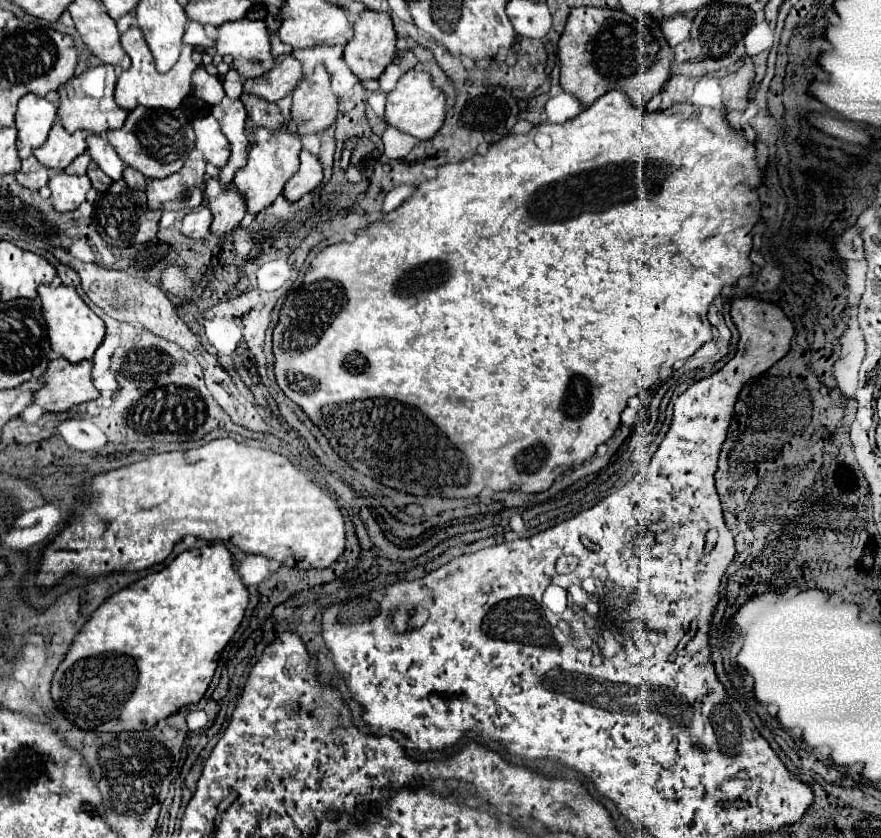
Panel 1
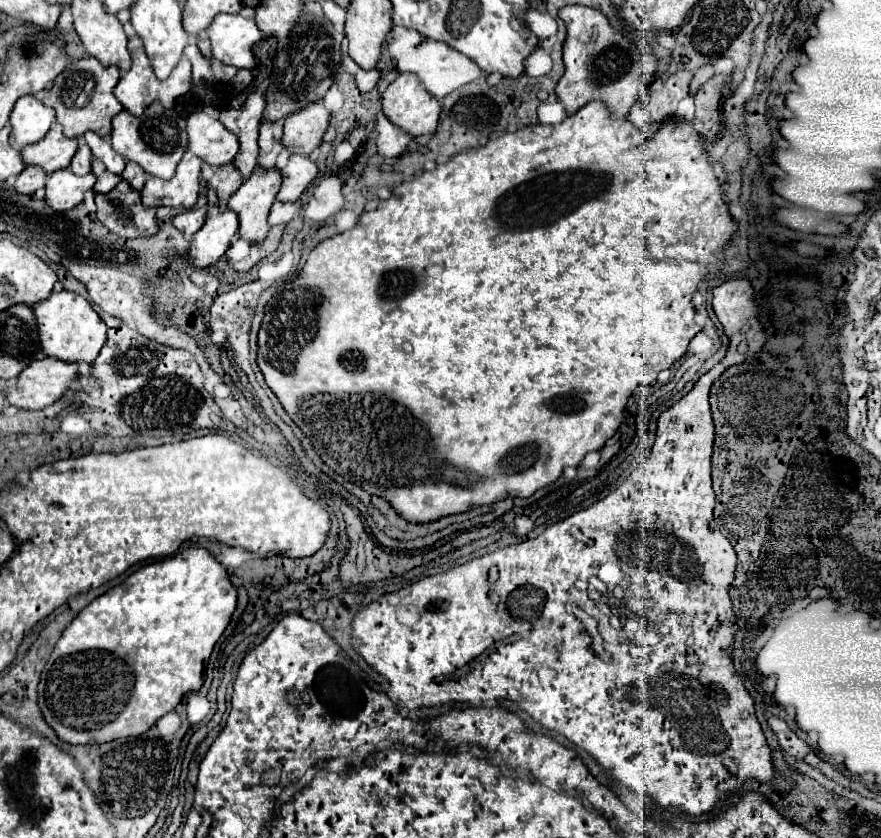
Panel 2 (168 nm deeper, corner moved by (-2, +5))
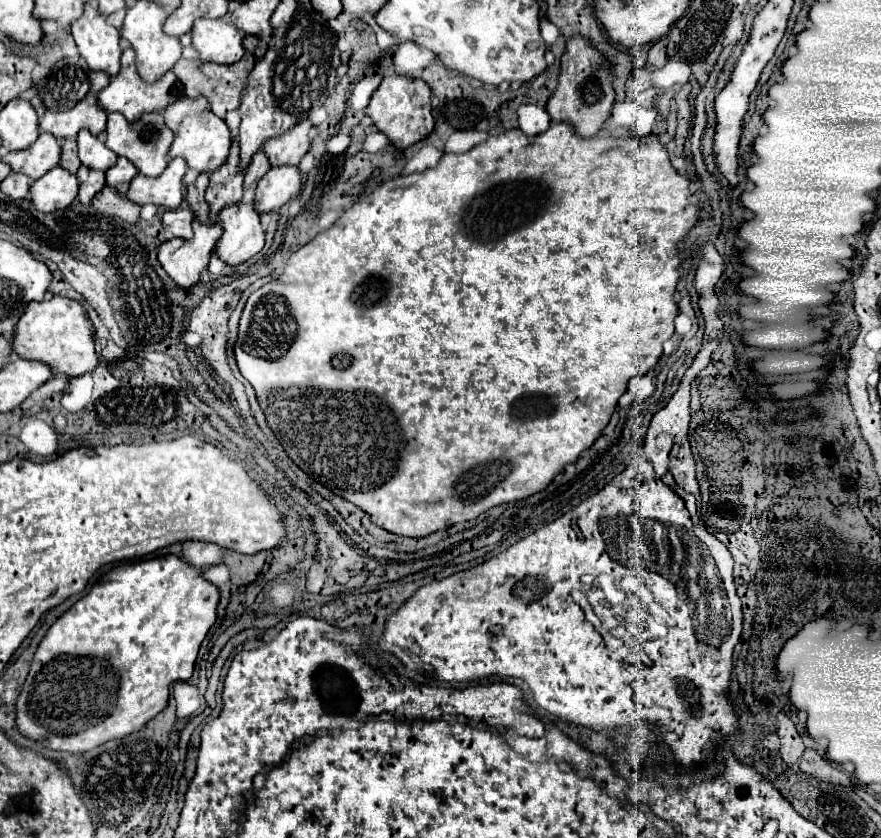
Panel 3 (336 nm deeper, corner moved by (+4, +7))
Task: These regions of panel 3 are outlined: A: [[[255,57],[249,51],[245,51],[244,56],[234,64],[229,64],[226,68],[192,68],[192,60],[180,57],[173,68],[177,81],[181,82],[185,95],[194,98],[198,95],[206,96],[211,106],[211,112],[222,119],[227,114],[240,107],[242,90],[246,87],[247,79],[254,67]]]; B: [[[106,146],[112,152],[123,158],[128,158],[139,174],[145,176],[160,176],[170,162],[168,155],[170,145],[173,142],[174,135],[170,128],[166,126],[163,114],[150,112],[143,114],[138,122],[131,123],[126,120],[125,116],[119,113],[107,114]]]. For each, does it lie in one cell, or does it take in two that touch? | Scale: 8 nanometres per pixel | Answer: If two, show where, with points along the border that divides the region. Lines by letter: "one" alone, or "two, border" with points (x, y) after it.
A: one
B: one

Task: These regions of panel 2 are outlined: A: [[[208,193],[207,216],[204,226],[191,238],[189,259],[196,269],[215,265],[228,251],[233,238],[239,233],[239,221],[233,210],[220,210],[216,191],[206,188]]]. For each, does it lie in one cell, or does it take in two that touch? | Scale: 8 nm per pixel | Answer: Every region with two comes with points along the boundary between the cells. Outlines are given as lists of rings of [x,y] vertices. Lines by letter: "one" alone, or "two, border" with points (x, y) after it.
A: one

